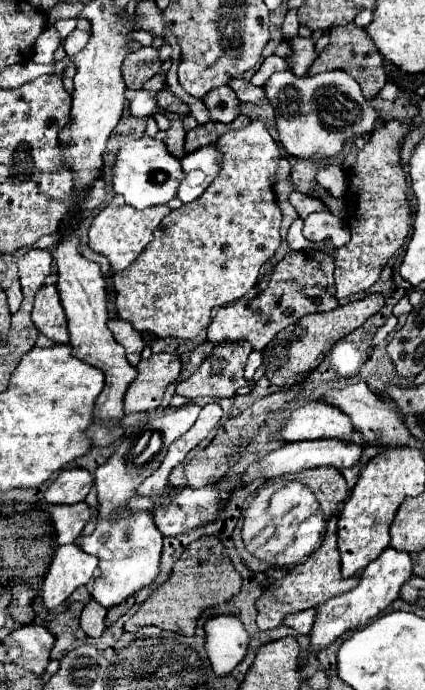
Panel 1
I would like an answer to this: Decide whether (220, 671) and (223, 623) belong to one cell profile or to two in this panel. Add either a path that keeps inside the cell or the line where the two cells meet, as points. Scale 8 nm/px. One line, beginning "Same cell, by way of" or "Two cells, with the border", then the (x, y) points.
Same cell, by way of (222, 647)

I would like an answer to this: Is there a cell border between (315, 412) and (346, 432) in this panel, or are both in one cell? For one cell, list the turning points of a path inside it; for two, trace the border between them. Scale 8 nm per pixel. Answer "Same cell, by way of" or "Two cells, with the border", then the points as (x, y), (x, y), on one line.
Same cell, by way of (339, 421)

